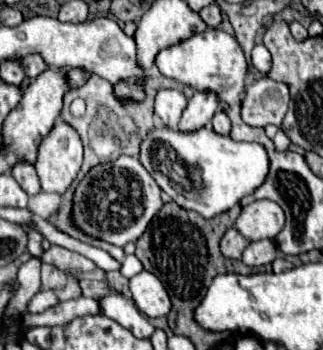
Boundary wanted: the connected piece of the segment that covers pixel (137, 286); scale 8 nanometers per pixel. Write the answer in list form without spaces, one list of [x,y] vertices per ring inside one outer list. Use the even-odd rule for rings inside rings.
[[[142,271],[130,279],[130,291],[136,307],[146,317],[162,317],[170,311],[170,297],[156,275]]]

